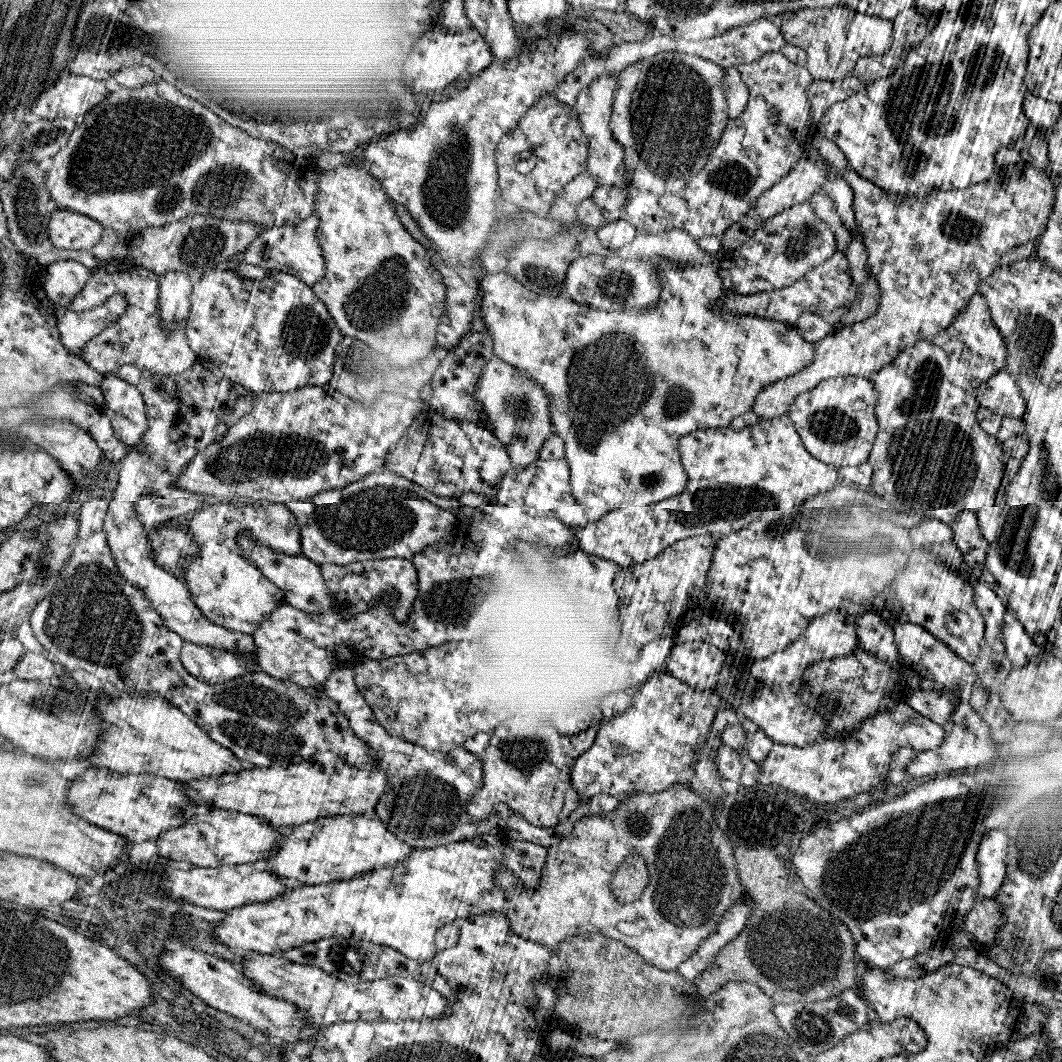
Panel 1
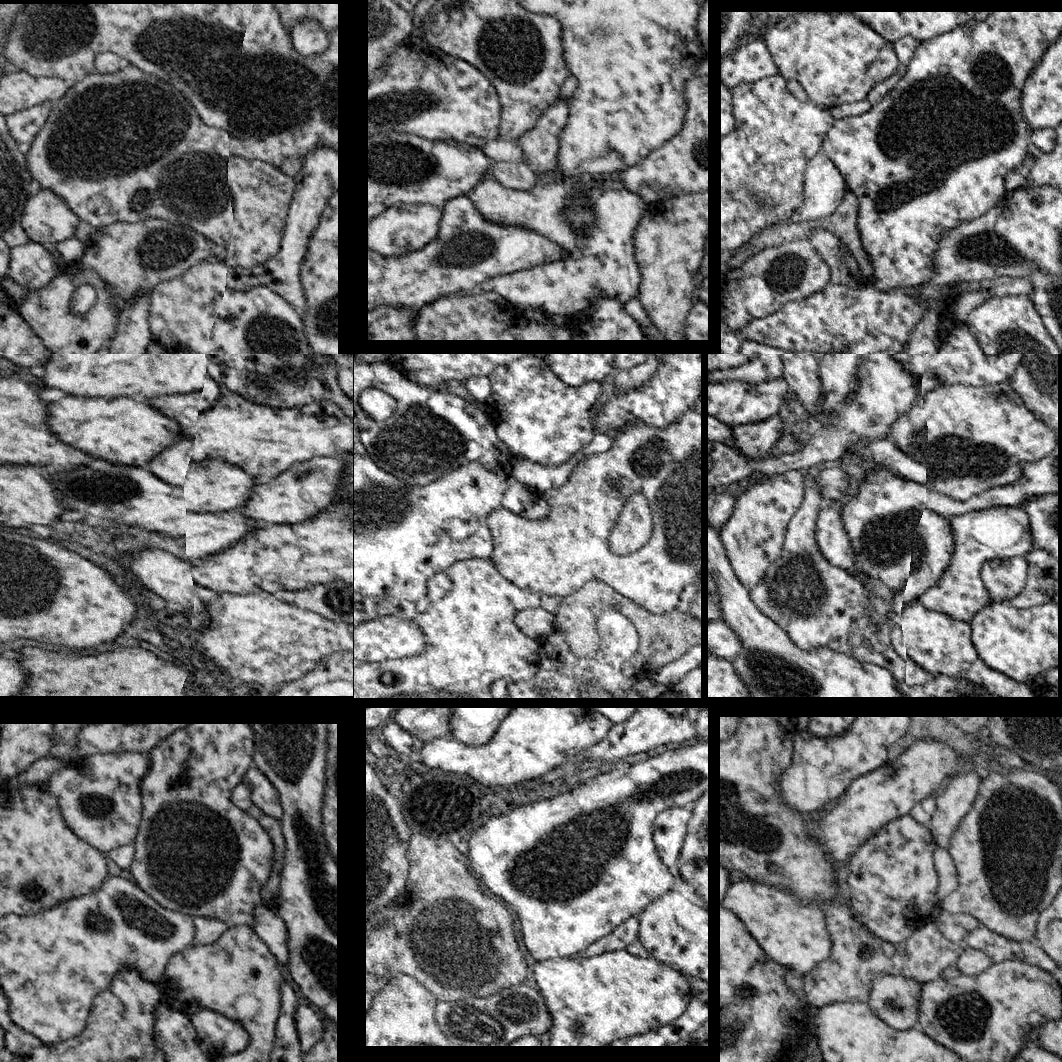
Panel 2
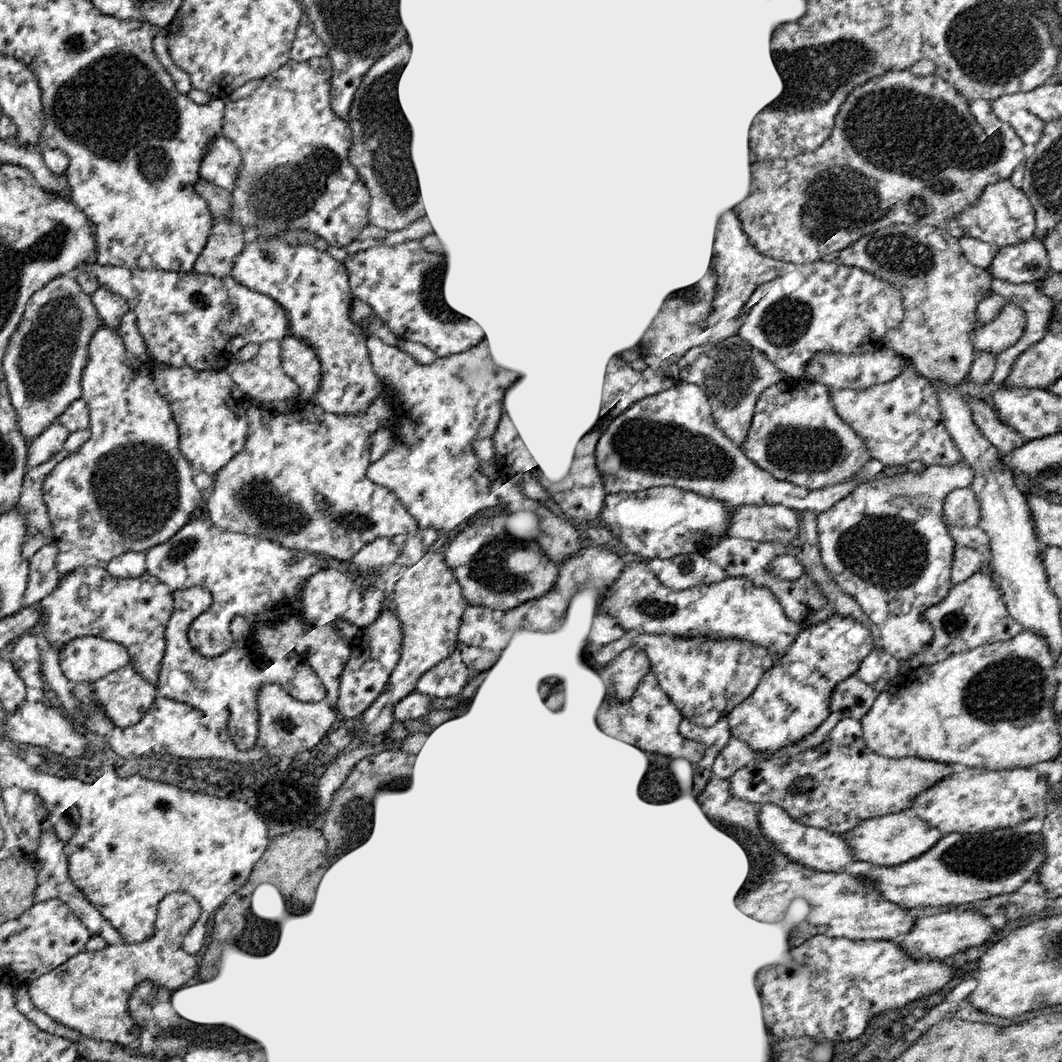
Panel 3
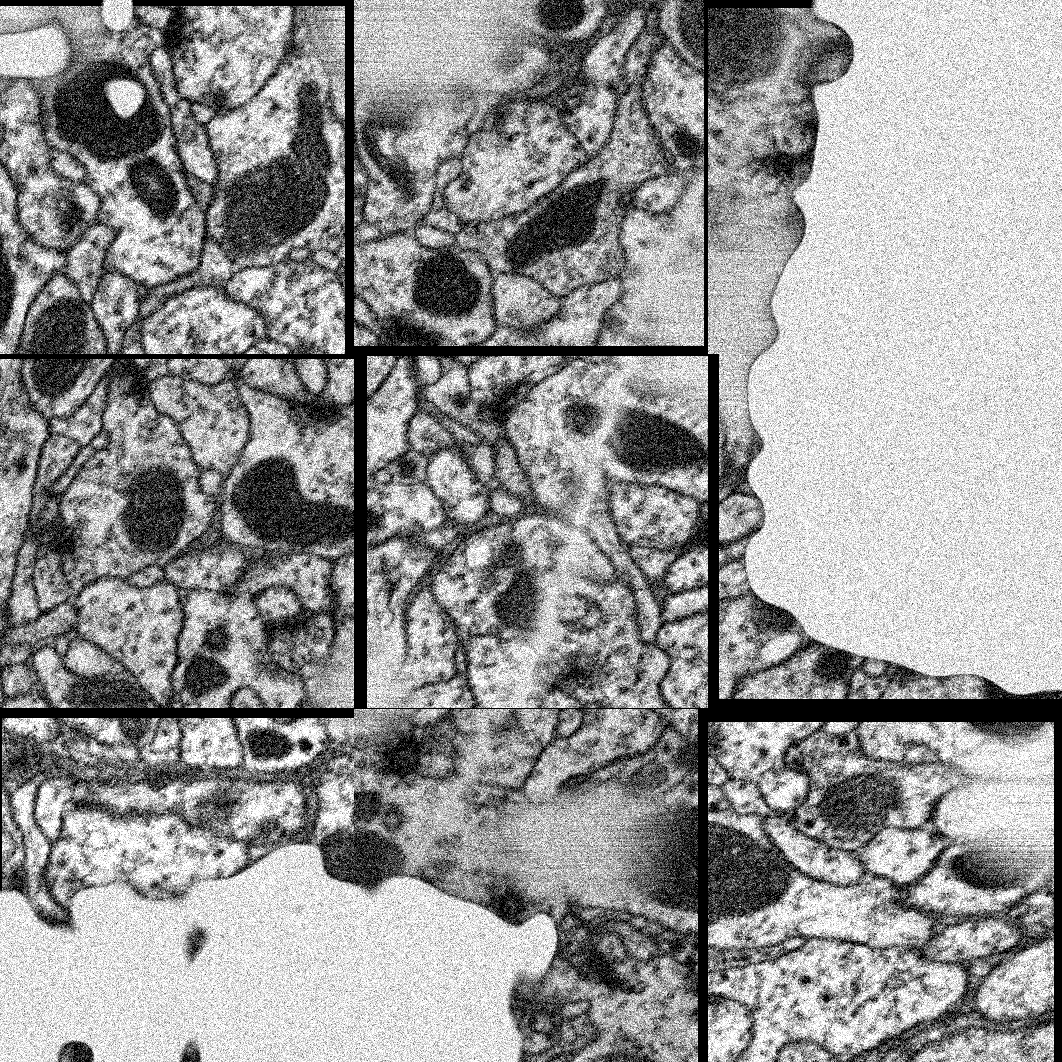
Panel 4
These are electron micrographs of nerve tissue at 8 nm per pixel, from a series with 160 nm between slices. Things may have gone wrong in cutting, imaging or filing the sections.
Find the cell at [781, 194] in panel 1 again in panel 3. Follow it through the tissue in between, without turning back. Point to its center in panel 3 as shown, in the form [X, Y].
[223, 160]

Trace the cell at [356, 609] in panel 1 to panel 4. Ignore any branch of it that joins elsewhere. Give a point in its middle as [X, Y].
[699, 568]

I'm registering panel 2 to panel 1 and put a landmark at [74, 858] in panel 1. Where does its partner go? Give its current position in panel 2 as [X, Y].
[87, 480]

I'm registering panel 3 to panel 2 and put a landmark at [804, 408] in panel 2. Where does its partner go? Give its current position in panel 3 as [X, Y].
[971, 423]

